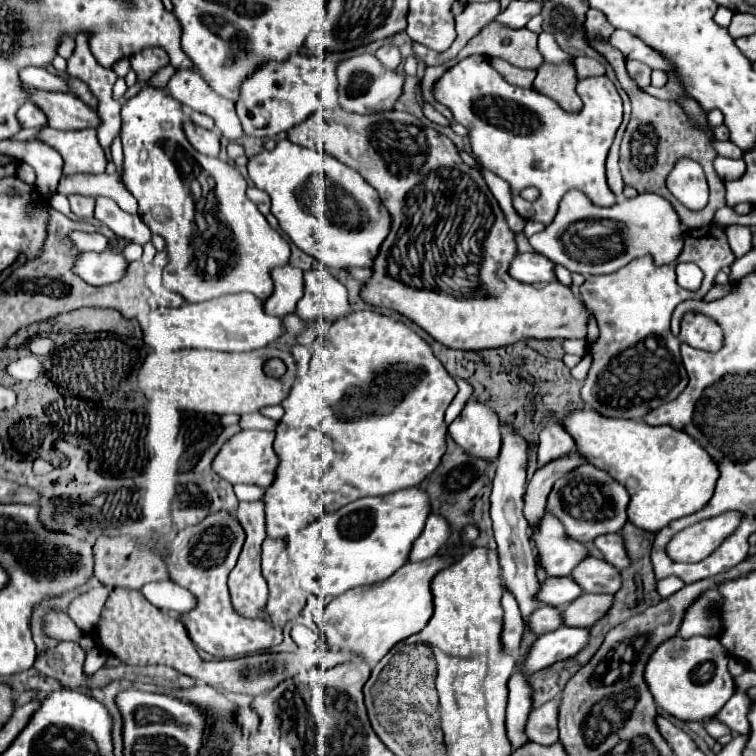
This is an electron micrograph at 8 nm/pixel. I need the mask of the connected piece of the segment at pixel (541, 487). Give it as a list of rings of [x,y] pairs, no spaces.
[[[572,451],[570,455],[564,455],[560,459],[554,459],[542,467],[536,469],[534,477],[528,483],[526,495],[524,495],[524,515],[530,523],[530,527],[536,527],[544,515],[548,493],[552,491],[552,485],[564,477],[568,471],[576,469],[582,463],[582,455]]]

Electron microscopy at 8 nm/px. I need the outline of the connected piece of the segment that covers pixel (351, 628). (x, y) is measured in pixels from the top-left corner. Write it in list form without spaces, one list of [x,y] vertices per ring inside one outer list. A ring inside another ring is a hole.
[[[434,555],[426,561],[406,563],[386,583],[374,587],[356,587],[334,597],[324,611],[324,635],[330,647],[352,651],[368,663],[378,663],[398,641],[418,633],[430,621],[434,603],[430,583],[438,571],[450,565],[456,557]]]

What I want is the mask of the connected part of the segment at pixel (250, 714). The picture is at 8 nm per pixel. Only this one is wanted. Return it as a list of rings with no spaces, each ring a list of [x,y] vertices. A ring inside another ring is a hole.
[[[238,705],[238,709],[236,709],[236,719],[238,719],[238,725],[242,727],[244,733],[254,735],[254,733],[258,731],[260,717],[258,717],[258,713],[256,713],[250,705]]]

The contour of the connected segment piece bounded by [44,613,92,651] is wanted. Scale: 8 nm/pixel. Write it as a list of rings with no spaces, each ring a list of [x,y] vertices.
[[[48,613],[44,621],[46,621],[46,633],[50,637],[56,637],[60,641],[76,641],[76,643],[80,643],[80,647],[84,651],[88,647],[92,647],[92,637],[90,635],[82,635],[74,627],[74,621],[68,619],[68,615],[64,615],[64,613]]]

